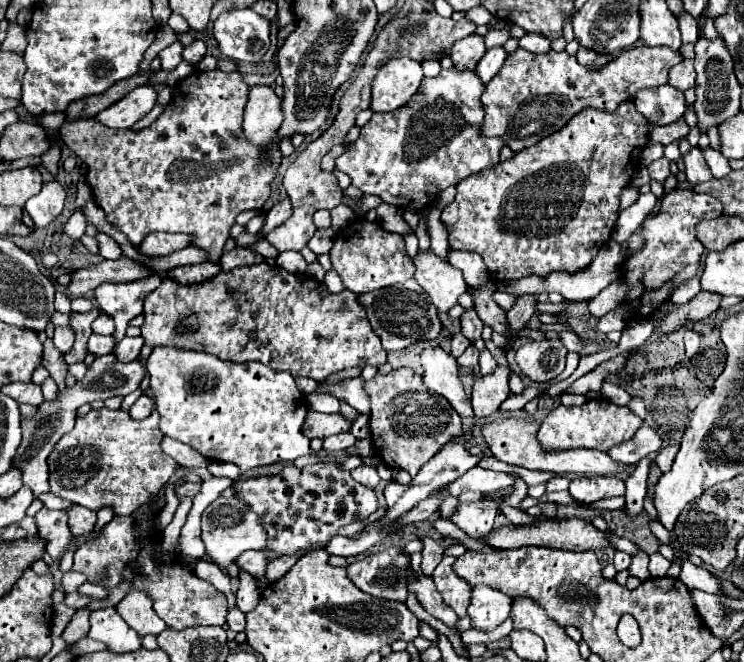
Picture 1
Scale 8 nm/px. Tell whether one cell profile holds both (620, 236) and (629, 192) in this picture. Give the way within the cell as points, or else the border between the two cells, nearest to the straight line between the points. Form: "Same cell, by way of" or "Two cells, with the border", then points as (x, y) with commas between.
Two cells, with the border (619, 213), (624, 211), (624, 209), (628, 209), (630, 205), (636, 203), (638, 197), (640, 197), (640, 194)

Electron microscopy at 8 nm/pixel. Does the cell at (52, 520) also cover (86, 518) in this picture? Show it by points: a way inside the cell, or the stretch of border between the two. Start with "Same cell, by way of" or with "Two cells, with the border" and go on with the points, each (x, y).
Two cells, with the border (63, 510), (63, 512), (66, 512), (66, 515), (68, 516), (68, 527), (70, 528), (70, 531), (73, 533), (74, 539)

